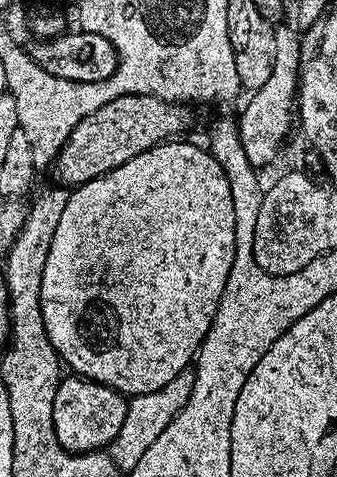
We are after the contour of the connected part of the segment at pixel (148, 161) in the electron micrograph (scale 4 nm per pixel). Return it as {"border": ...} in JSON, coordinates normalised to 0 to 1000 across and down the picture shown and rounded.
{"border":[[[496,296],[469,308],[439,312],[427,321],[415,321],[404,329],[392,329],[392,338],[380,338],[368,346],[356,346],[338,358],[323,358],[320,365],[303,367],[294,375],[276,375],[258,384],[228,386],[217,394],[220,400],[208,409],[208,419],[181,428],[190,447],[178,453],[178,472],[166,472],[166,488],[154,497],[154,522],[142,522],[142,547],[131,547],[131,572],[119,589],[119,656],[131,665],[131,690],[142,715],[154,715],[160,736],[172,744],[175,755],[187,763],[208,767],[205,776],[223,786],[240,786],[246,795],[270,795],[288,803],[320,807],[332,816],[344,816],[362,828],[389,832],[448,824],[454,818],[469,818],[496,807],[499,799],[522,792],[537,778],[555,776],[579,759],[588,732],[599,725],[605,706],[617,698],[617,690],[635,681],[641,656],[659,642],[659,616],[665,614],[665,597],[682,587],[682,566],[688,564],[688,539],[700,532],[706,507],[700,505],[700,438],[688,438],[688,396],[682,382],[671,369],[671,356],[662,354],[635,333],[632,323],[620,314],[611,317],[599,308],[585,308],[576,300],[540,300],[552,296]]]}

